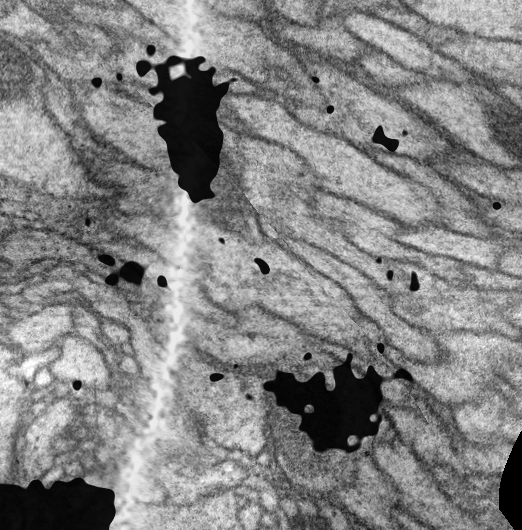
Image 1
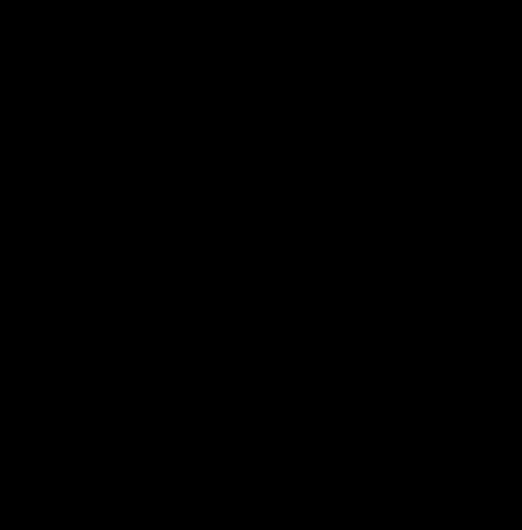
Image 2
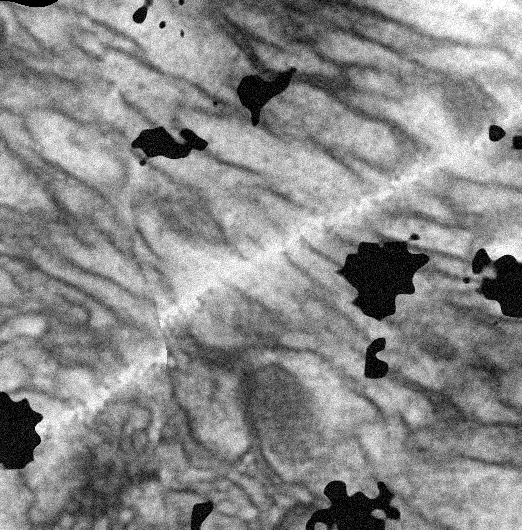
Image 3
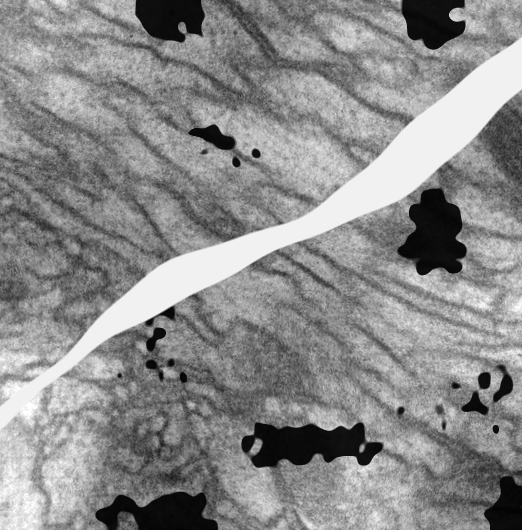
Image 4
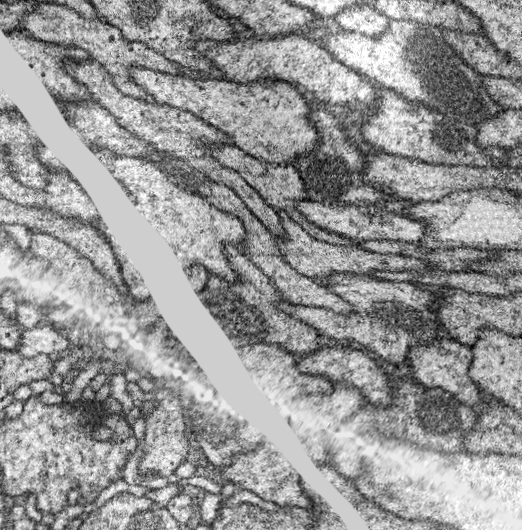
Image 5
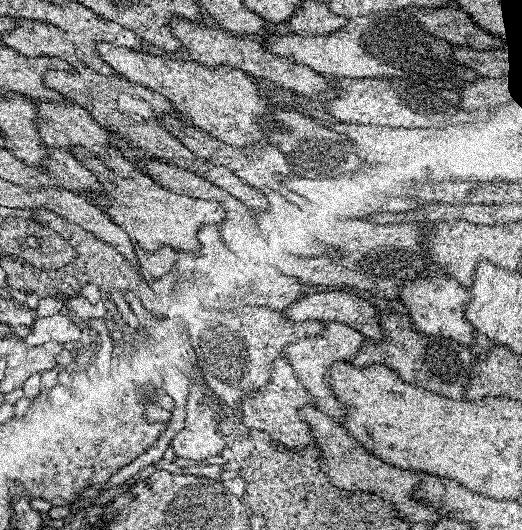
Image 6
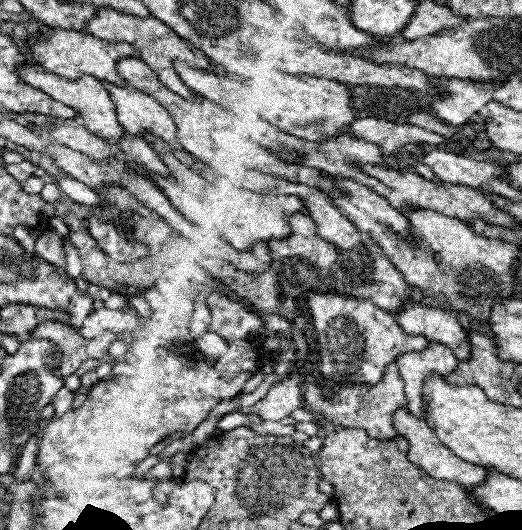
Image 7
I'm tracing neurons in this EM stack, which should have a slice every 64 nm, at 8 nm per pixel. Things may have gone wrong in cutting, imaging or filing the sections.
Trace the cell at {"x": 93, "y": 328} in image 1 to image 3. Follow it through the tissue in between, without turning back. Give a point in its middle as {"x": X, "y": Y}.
{"x": 42, "y": 369}

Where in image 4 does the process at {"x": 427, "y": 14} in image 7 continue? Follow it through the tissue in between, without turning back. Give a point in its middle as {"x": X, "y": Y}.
{"x": 392, "y": 70}

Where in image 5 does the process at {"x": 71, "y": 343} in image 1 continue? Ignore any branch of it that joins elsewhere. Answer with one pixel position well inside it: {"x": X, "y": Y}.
{"x": 13, "y": 370}

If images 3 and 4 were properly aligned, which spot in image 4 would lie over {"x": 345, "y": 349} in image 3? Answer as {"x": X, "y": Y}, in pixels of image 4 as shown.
{"x": 371, "y": 402}

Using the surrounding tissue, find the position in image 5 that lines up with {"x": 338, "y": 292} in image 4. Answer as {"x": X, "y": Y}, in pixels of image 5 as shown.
{"x": 287, "y": 245}

